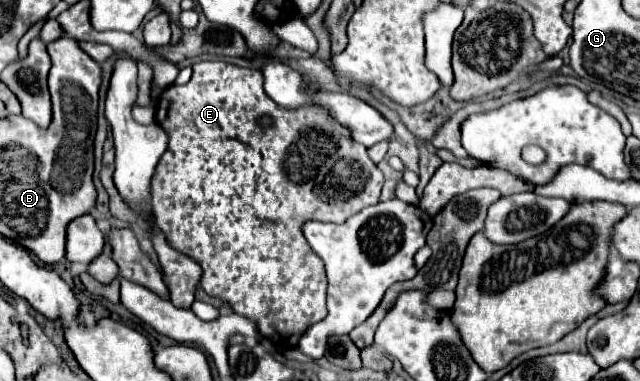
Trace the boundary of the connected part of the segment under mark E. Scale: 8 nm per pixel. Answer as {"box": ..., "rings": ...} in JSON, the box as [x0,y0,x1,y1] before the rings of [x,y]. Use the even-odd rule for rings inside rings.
{"box":[150,60,384,348],"rings":[[[214,60],[214,62],[198,62],[198,64],[194,64],[194,66],[192,66],[192,70],[194,70],[194,72],[192,72],[192,78],[190,78],[190,82],[188,82],[188,84],[184,84],[184,86],[170,86],[170,88],[166,88],[166,90],[164,90],[164,96],[160,96],[160,100],[158,100],[158,110],[156,110],[156,122],[158,122],[158,124],[160,124],[160,126],[162,126],[162,128],[164,128],[164,130],[166,130],[166,132],[168,132],[168,136],[170,136],[170,142],[168,142],[168,150],[166,150],[166,154],[164,154],[164,156],[162,156],[162,158],[160,158],[160,162],[158,162],[158,166],[156,166],[156,172],[154,172],[154,178],[152,178],[152,186],[150,186],[150,202],[152,202],[152,212],[154,212],[154,220],[156,220],[156,224],[158,224],[158,228],[160,228],[160,230],[162,230],[162,232],[164,232],[164,234],[166,234],[166,238],[168,238],[168,242],[170,242],[170,246],[174,246],[174,248],[176,248],[176,250],[178,250],[178,252],[182,252],[182,254],[186,254],[186,256],[190,256],[190,258],[192,258],[192,260],[196,260],[196,262],[198,262],[198,264],[200,264],[200,266],[202,266],[202,278],[200,278],[200,286],[202,286],[202,288],[204,288],[204,292],[206,292],[206,294],[210,294],[210,296],[216,296],[216,298],[220,298],[220,300],[224,300],[224,302],[230,302],[230,306],[232,306],[232,308],[234,308],[234,312],[236,312],[236,314],[240,314],[240,316],[246,316],[246,318],[252,318],[252,320],[254,320],[254,322],[256,322],[256,326],[258,326],[258,332],[260,332],[260,336],[262,336],[262,338],[268,338],[268,340],[272,340],[272,342],[274,342],[274,344],[276,344],[276,346],[278,346],[278,344],[282,344],[282,346],[284,346],[284,348],[294,348],[294,346],[298,346],[298,340],[300,340],[300,336],[302,336],[302,334],[304,334],[304,332],[306,332],[306,330],[308,330],[308,328],[310,328],[310,326],[312,326],[312,324],[316,324],[316,322],[320,322],[320,320],[324,320],[324,318],[326,318],[326,316],[328,316],[328,308],[326,308],[326,274],[324,274],[324,264],[322,264],[322,260],[320,260],[320,258],[318,258],[318,256],[317,256],[317,255],[316,255],[316,254],[315,254],[315,253],[314,253],[314,252],[313,252],[313,251],[312,251],[312,249],[311,249],[311,248],[310,248],[310,246],[308,246],[308,242],[306,242],[306,238],[302,238],[302,230],[300,230],[300,226],[302,226],[302,222],[304,222],[304,220],[320,220],[320,222],[336,222],[336,224],[340,224],[340,222],[344,222],[344,220],[348,220],[348,218],[350,218],[350,216],[352,216],[352,214],[358,214],[358,212],[360,212],[360,210],[362,210],[362,208],[366,208],[366,206],[372,206],[372,204],[376,204],[376,202],[378,202],[378,200],[380,200],[380,190],[382,190],[382,184],[384,184],[384,176],[382,176],[382,172],[380,172],[380,170],[378,170],[378,166],[376,166],[376,164],[374,164],[374,162],[372,162],[372,160],[370,160],[370,158],[368,158],[368,154],[366,154],[366,148],[364,148],[364,146],[360,146],[360,144],[356,144],[356,142],[354,142],[354,140],[352,140],[352,138],[350,138],[350,134],[348,134],[348,130],[346,130],[346,128],[344,128],[344,126],[340,126],[340,124],[336,124],[336,122],[334,122],[334,120],[330,120],[330,116],[328,116],[328,114],[326,114],[326,110],[322,110],[322,108],[316,108],[316,106],[306,106],[306,108],[300,108],[300,110],[286,110],[286,108],[282,108],[282,106],[278,106],[278,104],[276,104],[276,102],[272,102],[272,100],[270,100],[270,98],[268,98],[268,96],[266,96],[266,92],[264,92],[264,88],[263,88],[263,82],[264,82],[264,78],[263,78],[263,74],[262,74],[262,72],[261,72],[261,71],[260,71],[260,70],[256,70],[256,69],[250,69],[250,68],[244,68],[244,67],[240,67],[240,66],[237,66],[237,65],[234,65],[234,64],[230,64],[230,63],[228,63],[228,62],[223,62],[223,61],[222,61],[222,60]],[[264,114],[266,114],[266,116],[270,116],[270,118],[272,118],[272,120],[274,120],[274,124],[272,124],[272,126],[270,126],[270,128],[262,128],[262,126],[258,126],[258,122],[256,122],[256,120],[258,120],[258,118],[260,118],[260,116],[264,116]],[[322,136],[328,136],[328,138],[330,138],[330,158],[326,158],[326,154],[328,154],[328,152],[326,152],[326,148],[324,148],[324,152],[322,152],[322,142],[320,142],[320,140],[322,140]],[[318,152],[320,152],[320,154],[324,154],[324,158],[318,158],[318,156],[316,156],[316,154],[318,154]]]}

